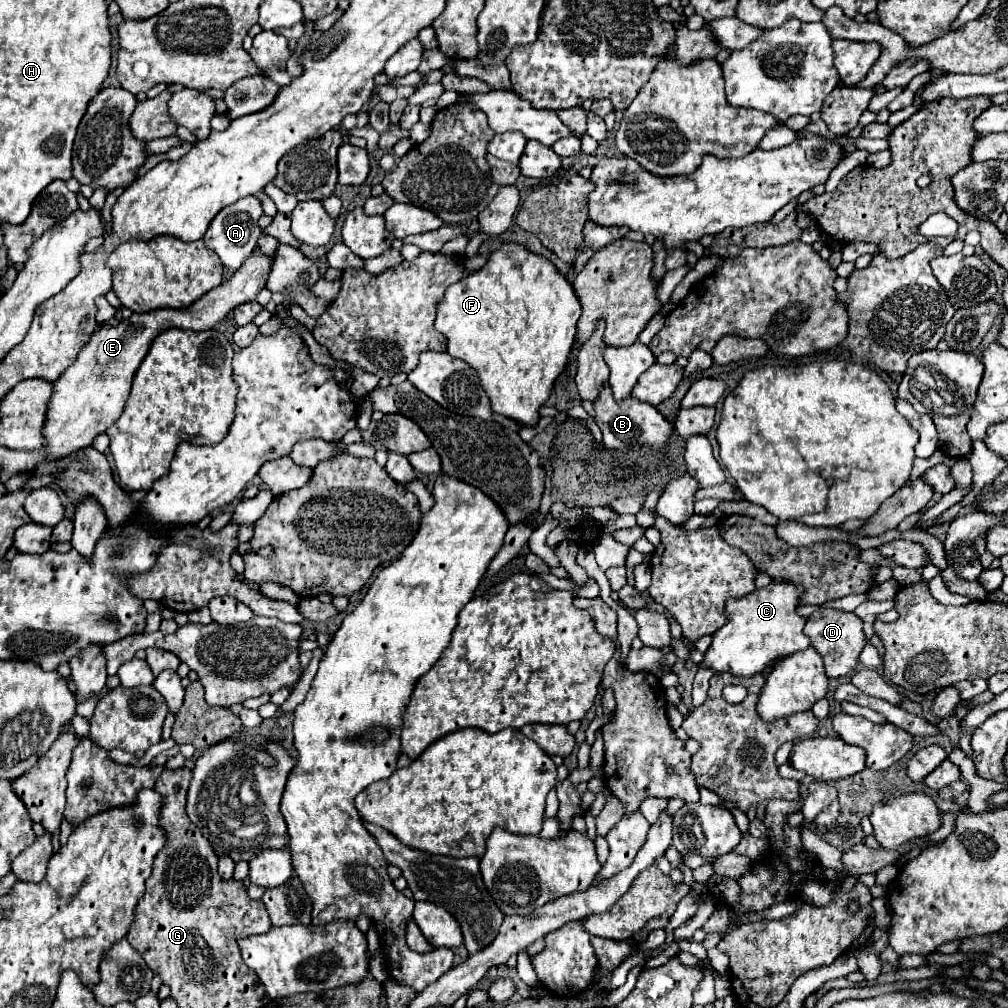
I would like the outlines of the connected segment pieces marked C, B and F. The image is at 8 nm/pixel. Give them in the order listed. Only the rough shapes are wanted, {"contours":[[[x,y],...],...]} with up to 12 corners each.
{"contours":[[[796,584],[728,600],[702,666],[752,676],[806,650]],[[608,384],[594,400],[604,446],[662,450],[672,434],[646,402],[616,402]],[[502,244],[446,290],[434,328],[490,408],[536,426],[580,302]]]}

